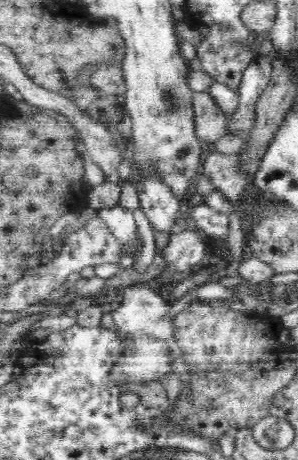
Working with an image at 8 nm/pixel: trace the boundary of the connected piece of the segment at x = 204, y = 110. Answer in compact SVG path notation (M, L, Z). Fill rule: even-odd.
M208 90L194 93L192 96L194 110L194 130L197 137L209 147L219 137L225 135L227 116L219 110Z

